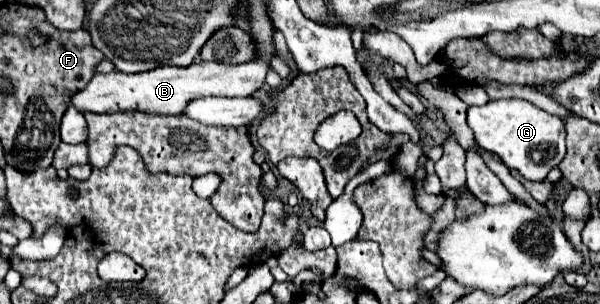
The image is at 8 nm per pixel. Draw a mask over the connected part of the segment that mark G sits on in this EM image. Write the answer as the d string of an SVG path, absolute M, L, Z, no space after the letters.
M491 100L485 106L471 106L467 110L467 124L483 150L493 152L509 170L517 170L531 182L543 182L549 170L559 166L565 156L565 122L527 100Z

